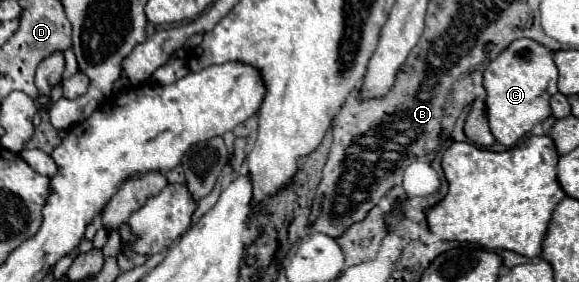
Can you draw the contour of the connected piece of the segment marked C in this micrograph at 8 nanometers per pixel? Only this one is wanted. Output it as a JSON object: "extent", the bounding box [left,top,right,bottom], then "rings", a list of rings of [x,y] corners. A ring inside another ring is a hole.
{"extent":[484,38,558,146],"rings":[[[530,38],[514,40],[488,64],[484,70],[486,118],[498,144],[514,146],[526,132],[532,130],[534,124],[544,122],[550,116],[548,100],[558,92],[556,80],[558,68],[554,64],[554,54]]]}

